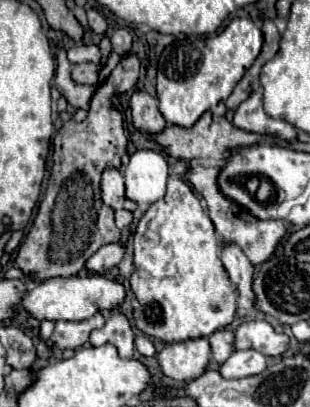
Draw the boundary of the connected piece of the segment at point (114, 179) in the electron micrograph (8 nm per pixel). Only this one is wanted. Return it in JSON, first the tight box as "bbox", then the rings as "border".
{"bbox":[100,169,136,211],"border":[[[106,169],[100,179],[100,195],[104,205],[112,209],[128,209],[134,211],[136,203],[124,195],[124,177],[118,169]]]}

